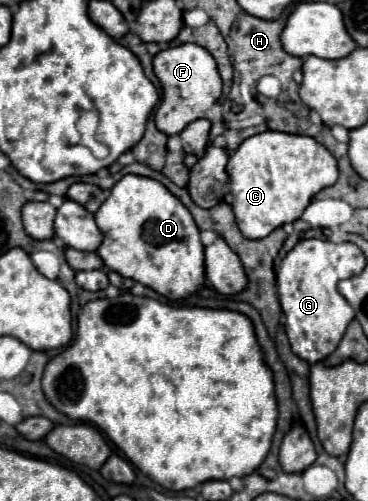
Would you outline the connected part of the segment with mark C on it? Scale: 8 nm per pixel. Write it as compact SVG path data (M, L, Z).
M266 130L240 144L228 160L228 190L236 224L246 238L260 240L274 228L302 216L310 200L338 180L334 156L314 138Z

